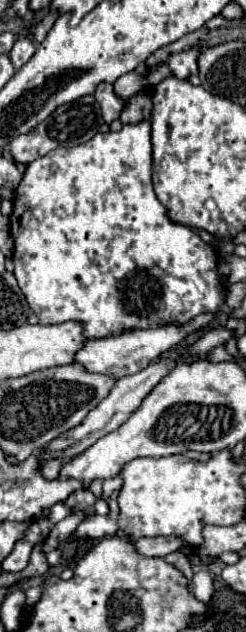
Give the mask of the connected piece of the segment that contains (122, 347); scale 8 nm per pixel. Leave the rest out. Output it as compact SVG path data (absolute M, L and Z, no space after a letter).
M205 312L199 314L191 320L187 320L185 324L177 324L177 322L169 322L157 328L147 328L147 330L129 330L123 332L119 336L113 338L99 338L99 340L87 340L83 350L79 350L79 354L75 354L75 362L87 366L87 370L91 372L99 372L99 374L109 374L113 378L123 378L129 374L135 374L143 368L147 368L151 364L151 360L157 360L161 354L165 354L167 350L171 350L173 346L181 344L191 332L199 332L201 328L209 326L213 320L217 318L215 312Z

